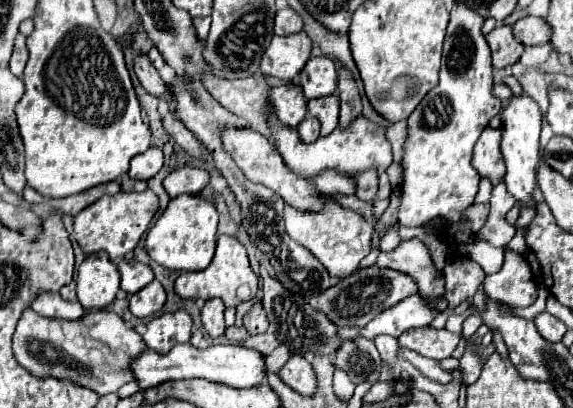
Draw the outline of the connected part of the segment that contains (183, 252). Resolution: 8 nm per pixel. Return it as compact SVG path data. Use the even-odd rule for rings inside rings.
M176 196L170 200L168 208L154 222L146 236L148 254L160 266L170 270L204 270L212 258L217 242L218 212L210 200L202 196Z

